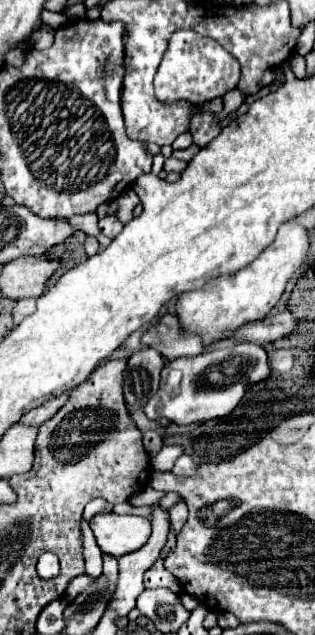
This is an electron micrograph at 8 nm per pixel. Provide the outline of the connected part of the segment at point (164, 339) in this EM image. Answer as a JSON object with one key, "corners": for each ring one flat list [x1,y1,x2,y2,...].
{"corners":[[164,314,156,324,152,324,144,332,142,344,158,350,168,362,178,356,202,354,202,340,198,336,184,336,174,314]]}

